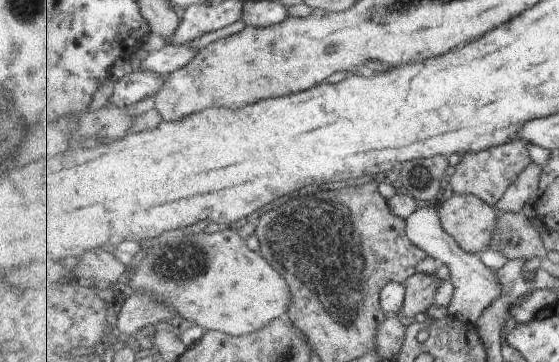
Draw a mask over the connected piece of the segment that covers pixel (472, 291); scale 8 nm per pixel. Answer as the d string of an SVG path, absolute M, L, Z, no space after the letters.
M439 203L420 205L407 218L407 235L417 247L433 257L438 264L444 264L449 269L454 293L448 306L448 314L475 325L483 315L483 310L499 298L503 286L497 277L497 271L492 272L484 262L481 263L478 255L466 252L456 239L444 230L438 210Z

